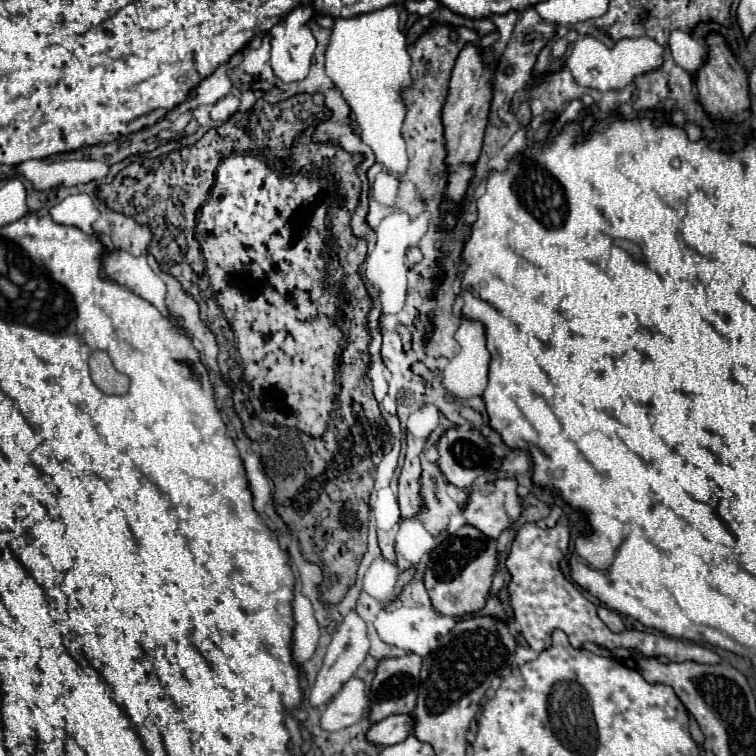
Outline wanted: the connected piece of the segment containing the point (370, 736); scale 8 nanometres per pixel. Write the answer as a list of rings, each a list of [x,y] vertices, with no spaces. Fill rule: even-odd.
[[[390,715],[380,723],[374,723],[366,733],[366,739],[376,747],[386,747],[404,741],[410,731],[412,731],[410,715]]]

